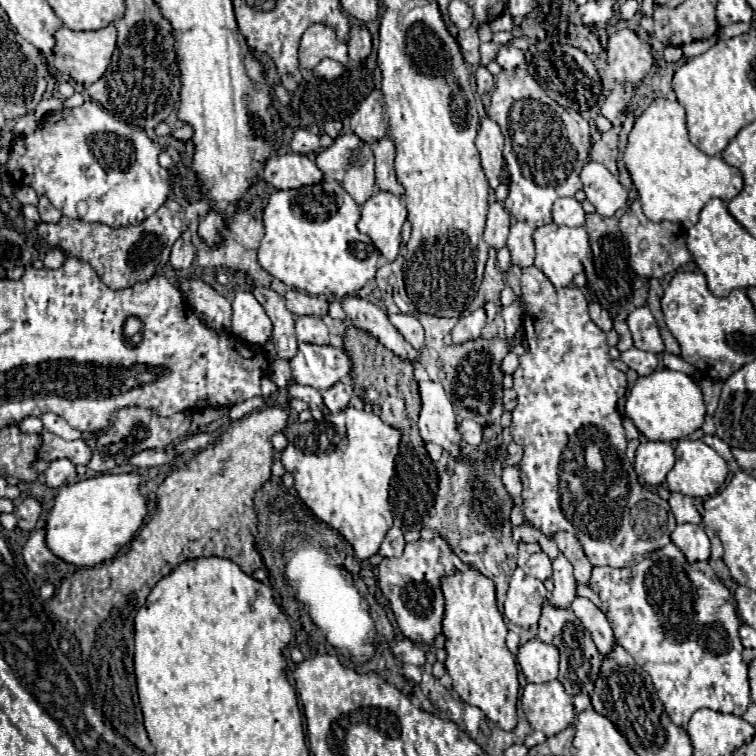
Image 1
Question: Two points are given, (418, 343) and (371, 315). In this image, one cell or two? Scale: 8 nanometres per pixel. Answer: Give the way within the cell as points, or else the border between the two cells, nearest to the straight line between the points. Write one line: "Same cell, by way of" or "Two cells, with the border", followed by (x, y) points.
Two cells, with the border (390, 314), (390, 322), (402, 334), (404, 340), (417, 350), (418, 354)

